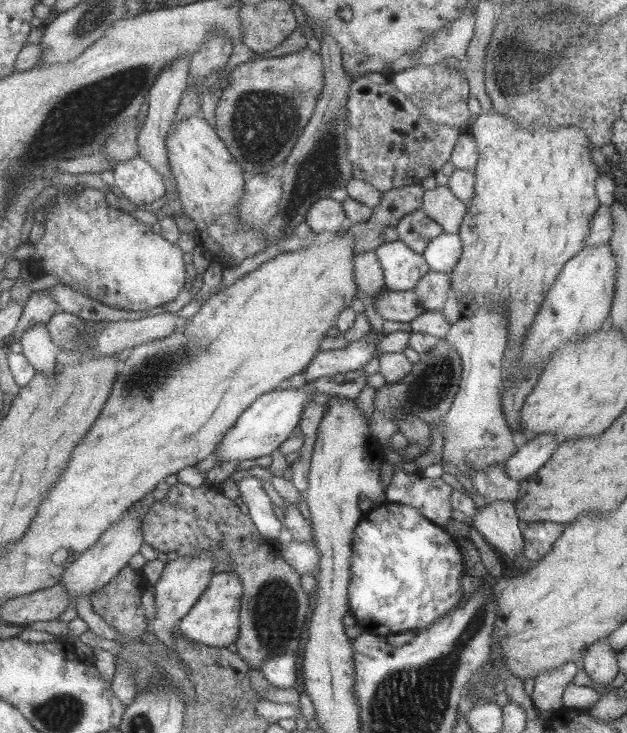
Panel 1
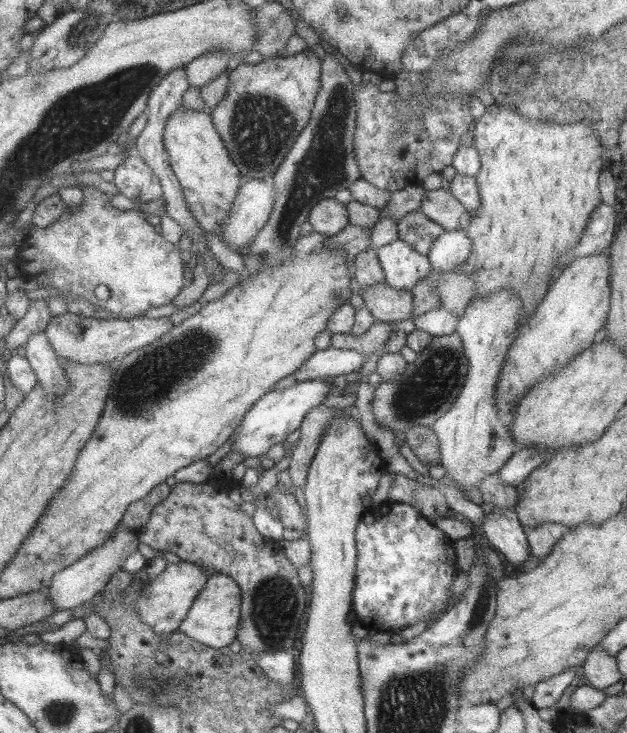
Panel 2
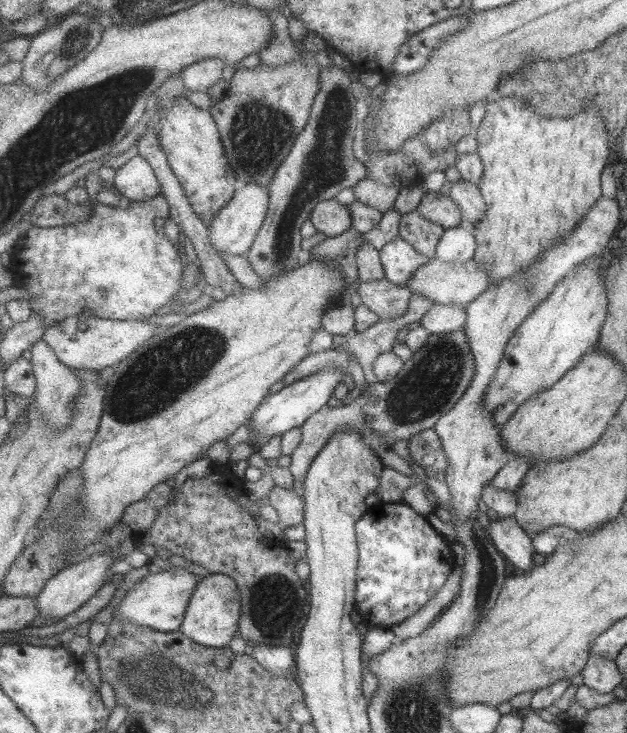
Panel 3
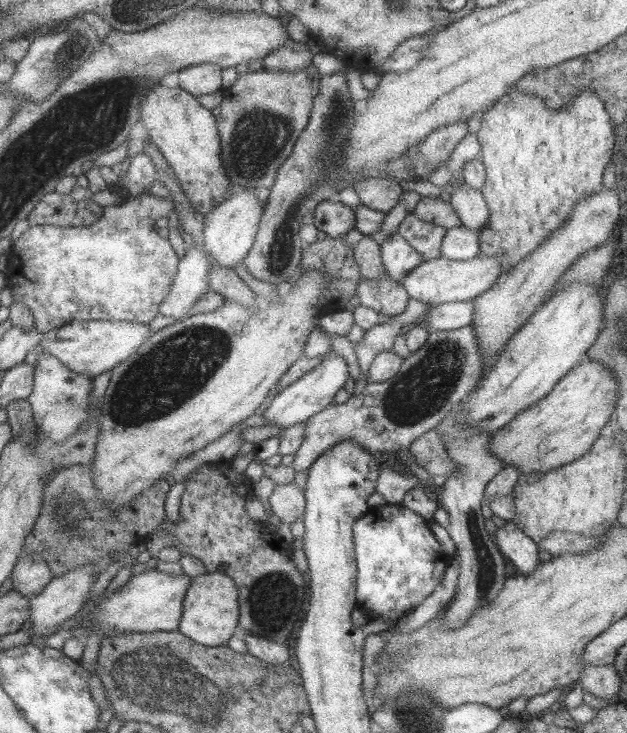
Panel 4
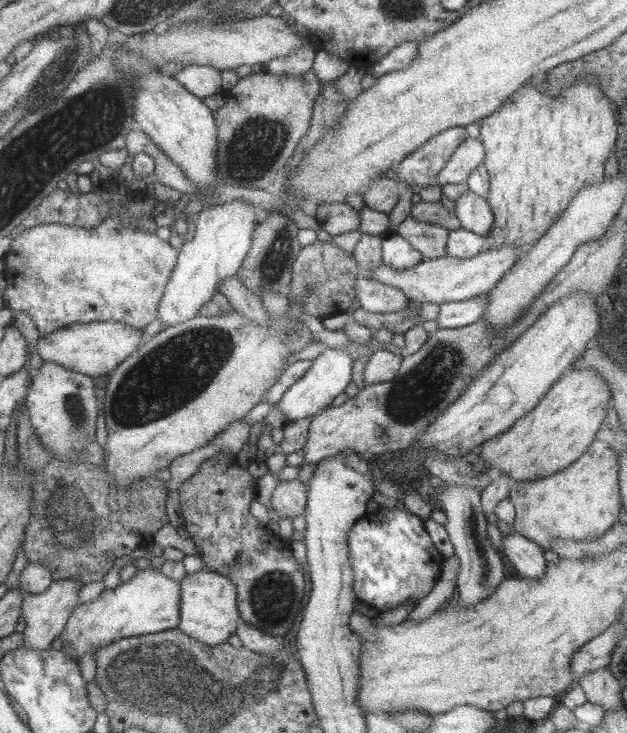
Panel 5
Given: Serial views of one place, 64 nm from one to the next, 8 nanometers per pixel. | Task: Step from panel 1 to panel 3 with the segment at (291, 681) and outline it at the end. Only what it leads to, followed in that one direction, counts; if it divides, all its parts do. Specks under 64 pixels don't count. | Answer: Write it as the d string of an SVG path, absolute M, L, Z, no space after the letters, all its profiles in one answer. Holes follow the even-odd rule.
M263 644L247 646L250 655L259 666L273 675L289 676L294 672L295 656L292 646L274 647Z

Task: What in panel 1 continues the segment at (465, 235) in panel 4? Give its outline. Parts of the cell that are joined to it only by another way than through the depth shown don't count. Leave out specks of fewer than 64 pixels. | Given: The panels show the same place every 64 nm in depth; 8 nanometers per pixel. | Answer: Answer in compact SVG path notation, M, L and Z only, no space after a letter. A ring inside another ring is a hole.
M439 234L433 238L422 253L427 267L431 271L450 274L462 256L459 234Z

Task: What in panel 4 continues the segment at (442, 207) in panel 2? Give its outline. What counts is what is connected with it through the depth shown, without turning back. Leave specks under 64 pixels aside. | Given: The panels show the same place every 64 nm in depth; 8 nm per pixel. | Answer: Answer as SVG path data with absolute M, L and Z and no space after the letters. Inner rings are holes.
M437 196L420 197L411 213L421 221L441 226L446 230L462 227L451 204Z

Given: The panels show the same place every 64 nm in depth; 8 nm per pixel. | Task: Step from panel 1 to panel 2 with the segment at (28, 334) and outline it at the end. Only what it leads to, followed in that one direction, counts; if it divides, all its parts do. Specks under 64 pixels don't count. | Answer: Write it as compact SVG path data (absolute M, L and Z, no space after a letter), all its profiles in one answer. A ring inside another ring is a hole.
M41 330L27 336L24 348L25 358L36 376L36 382L49 398L53 398L61 396L61 392L69 388L69 379L65 377L59 359L50 345L49 340L45 338L44 330Z

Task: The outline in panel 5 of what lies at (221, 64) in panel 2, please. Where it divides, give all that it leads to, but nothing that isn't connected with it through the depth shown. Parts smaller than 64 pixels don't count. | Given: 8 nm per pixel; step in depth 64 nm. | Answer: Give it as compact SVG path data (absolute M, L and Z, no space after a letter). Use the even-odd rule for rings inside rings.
M189 65L182 67L173 77L181 86L193 93L193 96L200 99L221 90L219 70L211 68L211 66Z

